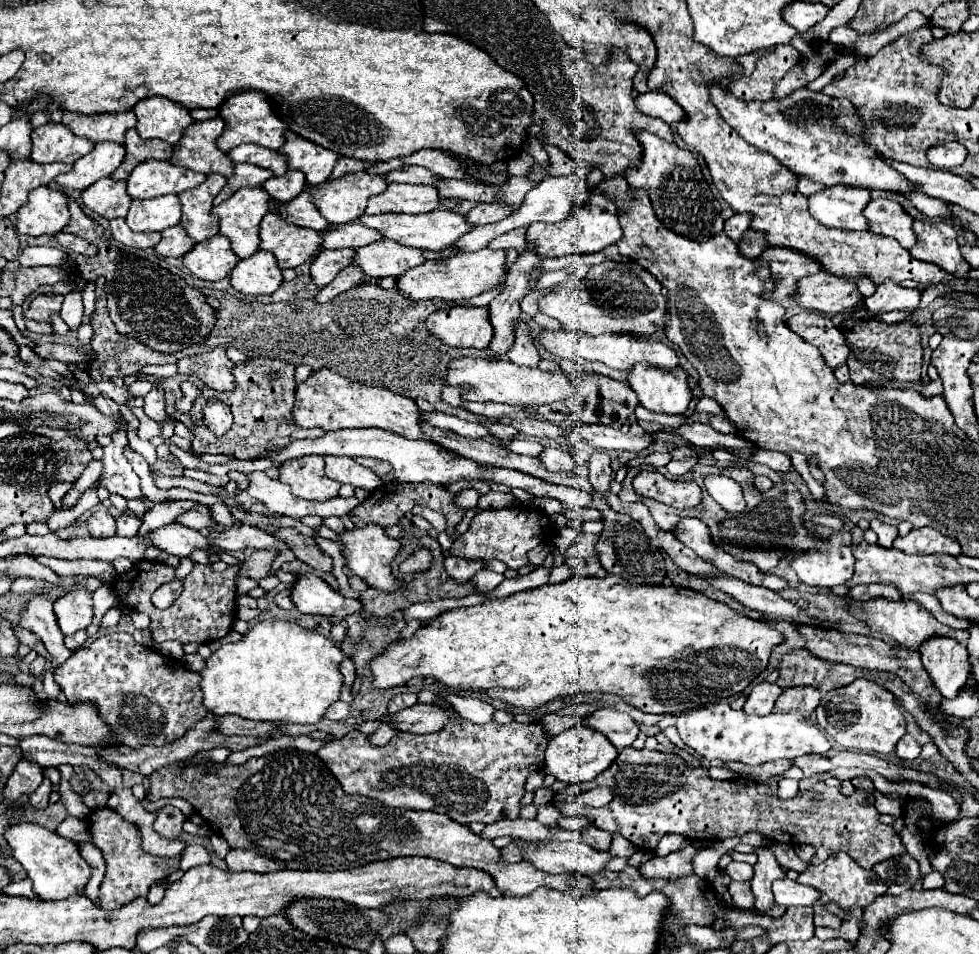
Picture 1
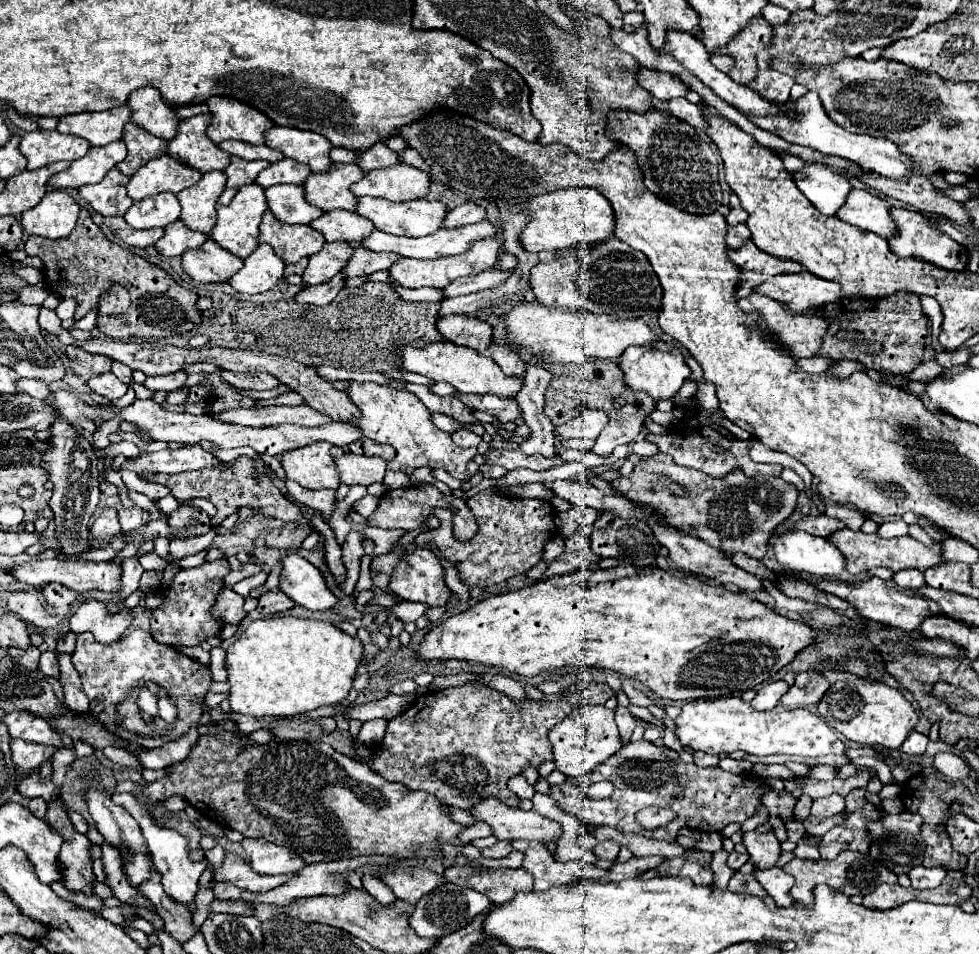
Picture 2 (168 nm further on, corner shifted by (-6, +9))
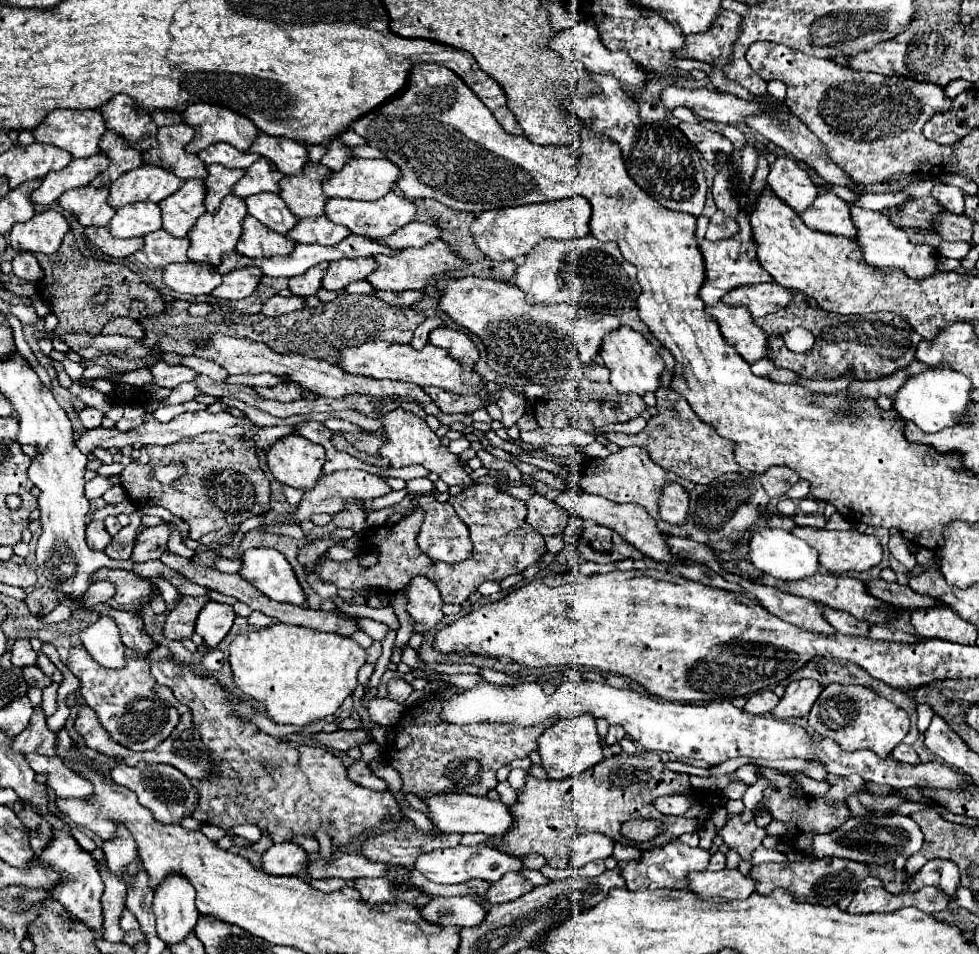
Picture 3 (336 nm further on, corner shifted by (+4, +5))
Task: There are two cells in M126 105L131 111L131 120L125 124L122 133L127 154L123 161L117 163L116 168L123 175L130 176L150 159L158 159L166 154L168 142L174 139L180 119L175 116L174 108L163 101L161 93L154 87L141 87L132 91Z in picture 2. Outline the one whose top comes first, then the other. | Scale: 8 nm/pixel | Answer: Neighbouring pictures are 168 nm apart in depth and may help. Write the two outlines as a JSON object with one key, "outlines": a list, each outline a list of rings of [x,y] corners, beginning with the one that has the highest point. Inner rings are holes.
{"outlines":[[[[148,86],[132,91],[126,105],[131,111],[130,122],[166,142],[174,139],[180,119],[157,89]]],[[[127,122],[122,133],[123,144],[126,145],[125,159],[117,163],[116,168],[123,175],[133,175],[150,159],[158,159],[166,154],[168,142],[159,137],[154,137],[140,129],[133,122]]]]}

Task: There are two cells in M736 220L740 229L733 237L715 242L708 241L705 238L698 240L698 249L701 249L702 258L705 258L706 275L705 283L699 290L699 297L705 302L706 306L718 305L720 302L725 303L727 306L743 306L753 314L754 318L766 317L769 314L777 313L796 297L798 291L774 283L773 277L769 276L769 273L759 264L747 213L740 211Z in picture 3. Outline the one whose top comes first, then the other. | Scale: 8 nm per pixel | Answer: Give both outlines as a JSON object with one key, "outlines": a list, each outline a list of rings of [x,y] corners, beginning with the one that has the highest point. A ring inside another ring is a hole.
{"outlines":[[[[739,212],[736,218],[740,229],[737,234],[729,239],[721,241],[698,240],[698,249],[701,249],[702,258],[705,258],[705,283],[699,290],[699,297],[706,306],[718,305],[726,293],[745,285],[756,285],[757,283],[774,282],[757,259],[756,245],[752,238],[752,229],[747,213]]],[[[774,282],[757,283],[733,289],[722,297],[721,302],[727,306],[743,306],[754,318],[760,318],[785,308],[797,293],[797,290]]]]}

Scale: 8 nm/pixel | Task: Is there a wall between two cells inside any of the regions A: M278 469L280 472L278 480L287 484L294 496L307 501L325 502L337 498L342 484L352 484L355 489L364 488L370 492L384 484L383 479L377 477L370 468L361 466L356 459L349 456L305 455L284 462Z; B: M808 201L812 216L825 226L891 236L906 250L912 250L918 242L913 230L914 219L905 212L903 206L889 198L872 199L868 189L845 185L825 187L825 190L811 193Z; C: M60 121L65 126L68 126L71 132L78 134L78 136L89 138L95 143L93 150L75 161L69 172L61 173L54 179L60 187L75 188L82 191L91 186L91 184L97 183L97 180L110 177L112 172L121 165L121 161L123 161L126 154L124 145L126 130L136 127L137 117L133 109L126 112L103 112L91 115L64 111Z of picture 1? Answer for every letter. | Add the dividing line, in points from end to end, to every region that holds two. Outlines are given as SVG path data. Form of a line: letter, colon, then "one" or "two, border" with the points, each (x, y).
A: two, border (324, 457), (324, 473), (341, 484)
B: two, border (872, 199), (863, 211), (869, 222), (869, 231)
C: two, border (95, 143), (99, 140), (107, 139), (123, 144)

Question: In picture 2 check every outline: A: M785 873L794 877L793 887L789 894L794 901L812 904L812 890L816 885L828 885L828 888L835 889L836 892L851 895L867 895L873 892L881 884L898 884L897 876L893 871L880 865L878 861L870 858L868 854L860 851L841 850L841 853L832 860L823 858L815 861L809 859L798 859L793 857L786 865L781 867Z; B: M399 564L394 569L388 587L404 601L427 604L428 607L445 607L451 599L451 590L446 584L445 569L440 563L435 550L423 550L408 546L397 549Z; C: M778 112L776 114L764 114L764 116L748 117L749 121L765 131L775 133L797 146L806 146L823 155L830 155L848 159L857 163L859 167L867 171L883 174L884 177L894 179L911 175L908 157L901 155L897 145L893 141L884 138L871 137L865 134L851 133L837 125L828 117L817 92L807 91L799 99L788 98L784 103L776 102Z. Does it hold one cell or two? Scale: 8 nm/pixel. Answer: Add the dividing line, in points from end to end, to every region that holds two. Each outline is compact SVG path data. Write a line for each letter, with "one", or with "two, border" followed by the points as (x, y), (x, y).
A: one
B: one
C: one

